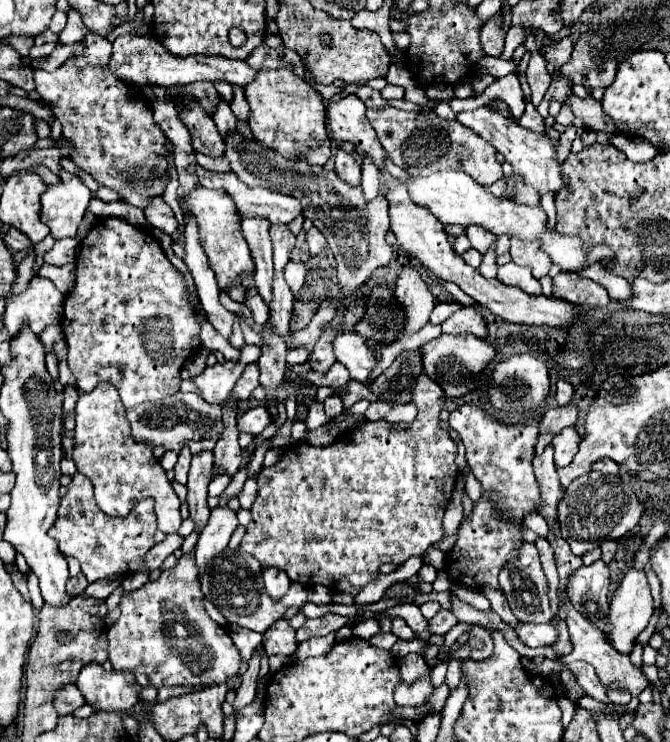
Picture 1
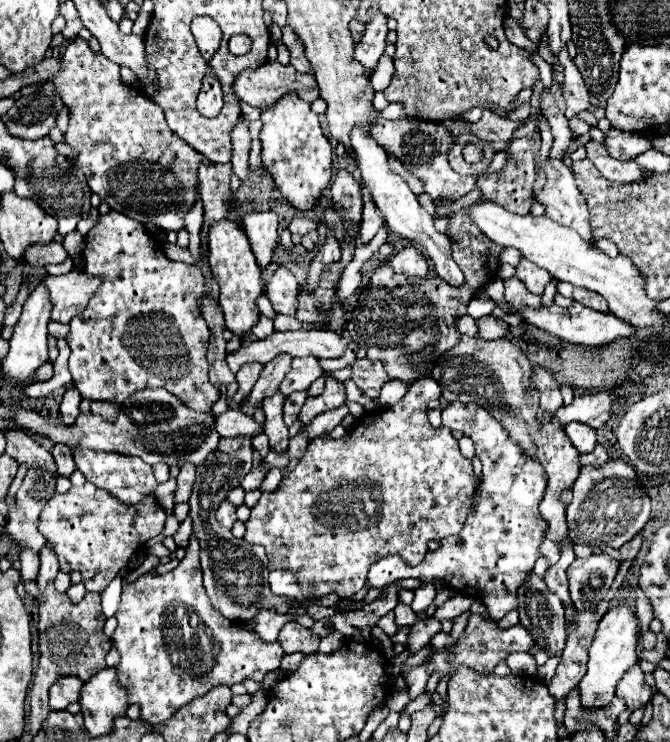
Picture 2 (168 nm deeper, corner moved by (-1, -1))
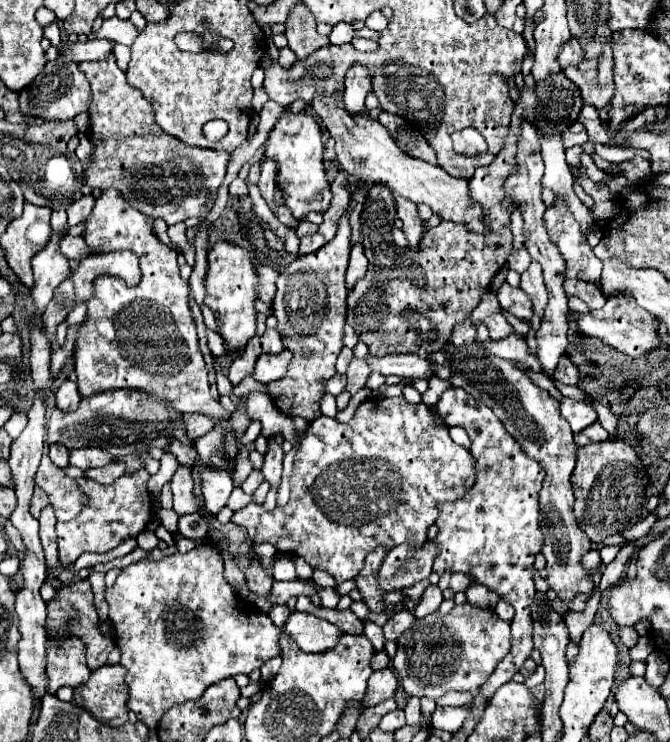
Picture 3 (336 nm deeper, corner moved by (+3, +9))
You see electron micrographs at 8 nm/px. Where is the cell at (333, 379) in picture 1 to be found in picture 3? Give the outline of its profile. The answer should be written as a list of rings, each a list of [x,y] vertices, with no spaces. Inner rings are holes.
[[[368,354],[368,364],[372,370],[384,374],[384,376],[400,376],[400,378],[422,378],[422,380],[428,380],[434,370],[430,368],[430,362],[426,358],[420,358],[420,356],[412,356],[412,354],[406,354],[406,356],[384,356],[384,358],[376,358],[376,356],[370,356]]]

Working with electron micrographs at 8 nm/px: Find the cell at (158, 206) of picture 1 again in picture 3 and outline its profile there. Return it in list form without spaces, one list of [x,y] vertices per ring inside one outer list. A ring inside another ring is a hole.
[[[184,222],[172,225],[168,227],[168,236],[171,241],[174,242],[178,247],[182,249],[182,254],[188,250],[188,248],[194,248],[188,243],[186,237],[186,226]]]

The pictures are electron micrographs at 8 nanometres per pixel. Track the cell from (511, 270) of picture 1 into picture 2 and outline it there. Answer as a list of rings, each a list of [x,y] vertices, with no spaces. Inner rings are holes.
[[[516,276],[512,278],[506,278],[504,280],[504,298],[506,302],[510,302],[514,308],[520,308],[520,306],[530,306],[530,308],[538,308],[542,304],[542,296],[534,296],[524,284],[522,280],[518,280]]]

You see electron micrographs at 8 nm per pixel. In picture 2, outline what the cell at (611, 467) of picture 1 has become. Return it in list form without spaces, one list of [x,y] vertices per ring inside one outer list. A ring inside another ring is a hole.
[[[596,446],[594,452],[590,454],[580,454],[580,466],[602,466],[608,460],[608,452],[604,450],[604,446]]]

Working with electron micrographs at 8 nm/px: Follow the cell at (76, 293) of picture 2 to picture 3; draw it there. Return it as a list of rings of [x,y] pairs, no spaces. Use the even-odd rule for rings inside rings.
[[[114,250],[110,254],[98,254],[80,260],[80,268],[70,272],[78,304],[92,296],[92,282],[98,276],[116,276],[128,286],[138,286],[142,278],[138,256],[132,250]]]

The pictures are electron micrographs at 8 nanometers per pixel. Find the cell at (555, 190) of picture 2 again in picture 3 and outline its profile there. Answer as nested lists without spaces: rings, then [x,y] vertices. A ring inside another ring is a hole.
[[[556,198],[554,206],[546,210],[544,226],[566,262],[566,278],[578,278],[600,288],[602,262],[594,256],[592,246],[582,236],[574,216],[568,214],[562,198]]]

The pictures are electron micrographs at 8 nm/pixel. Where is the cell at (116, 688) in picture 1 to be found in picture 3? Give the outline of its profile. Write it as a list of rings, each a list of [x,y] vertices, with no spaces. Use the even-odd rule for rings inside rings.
[[[100,666],[90,680],[74,688],[74,702],[88,710],[98,722],[108,726],[122,726],[128,722],[128,690],[122,666]]]

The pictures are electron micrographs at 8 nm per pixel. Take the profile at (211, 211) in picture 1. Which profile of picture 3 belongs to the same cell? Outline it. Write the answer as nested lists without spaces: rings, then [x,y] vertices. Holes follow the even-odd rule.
[[[216,242],[212,252],[208,254],[208,274],[206,274],[206,306],[214,312],[218,334],[224,338],[226,352],[238,354],[242,346],[256,334],[256,310],[254,310],[254,284],[258,276],[254,272],[252,260],[248,252],[240,246],[232,246],[228,242]]]

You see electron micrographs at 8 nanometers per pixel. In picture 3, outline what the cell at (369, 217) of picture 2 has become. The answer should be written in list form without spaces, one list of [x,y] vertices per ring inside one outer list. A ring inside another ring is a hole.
[[[356,244],[352,248],[350,264],[348,264],[348,272],[346,272],[346,288],[348,290],[354,288],[354,282],[358,282],[358,278],[366,276],[366,268],[368,268],[368,260],[362,252],[362,244]]]

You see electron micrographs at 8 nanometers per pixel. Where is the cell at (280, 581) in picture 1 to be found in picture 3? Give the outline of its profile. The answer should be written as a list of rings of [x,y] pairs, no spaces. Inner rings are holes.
[[[278,558],[274,562],[274,580],[294,580],[296,570],[292,558]]]

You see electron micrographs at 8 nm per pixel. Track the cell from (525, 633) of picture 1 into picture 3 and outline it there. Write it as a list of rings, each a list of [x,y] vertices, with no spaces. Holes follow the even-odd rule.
[[[466,602],[462,606],[454,606],[446,616],[434,612],[424,618],[416,618],[414,626],[410,626],[410,630],[396,640],[396,646],[398,650],[392,664],[396,674],[402,678],[404,692],[418,698],[438,700],[448,690],[474,692],[482,686],[482,682],[486,682],[486,678],[490,678],[498,662],[510,652],[510,624],[498,618],[494,610],[482,610]]]

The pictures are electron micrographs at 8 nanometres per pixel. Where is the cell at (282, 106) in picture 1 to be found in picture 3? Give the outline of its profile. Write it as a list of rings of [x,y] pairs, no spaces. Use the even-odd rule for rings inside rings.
[[[284,112],[282,118],[276,122],[274,130],[270,132],[266,140],[266,156],[276,158],[278,162],[278,188],[284,192],[284,204],[292,210],[292,216],[300,222],[310,212],[326,212],[326,206],[330,206],[330,184],[324,174],[324,162],[322,162],[324,142],[322,142],[322,130],[316,124],[312,116],[306,114],[290,114]]]

